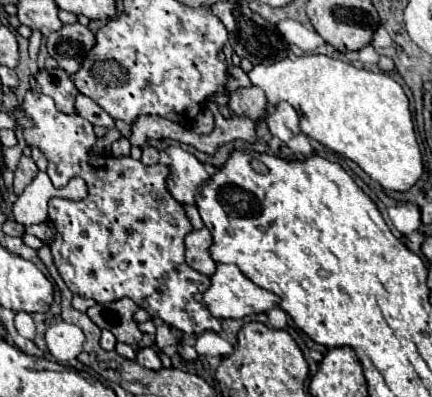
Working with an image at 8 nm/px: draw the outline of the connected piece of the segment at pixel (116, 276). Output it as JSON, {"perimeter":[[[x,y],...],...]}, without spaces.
{"perimeter":[[[28,89],[24,97],[24,109],[34,119],[34,127],[24,129],[24,139],[28,145],[38,145],[48,157],[48,177],[56,189],[64,187],[70,177],[82,177],[88,183],[88,197],[82,201],[66,201],[52,197],[48,201],[50,221],[56,225],[56,239],[50,243],[54,265],[58,267],[60,277],[74,295],[92,297],[98,303],[110,303],[120,297],[130,297],[138,307],[146,309],[152,317],[164,319],[170,327],[176,327],[184,333],[200,335],[204,331],[220,331],[220,321],[194,299],[194,293],[204,291],[210,279],[184,261],[184,235],[192,231],[188,217],[184,215],[182,205],[166,191],[166,165],[158,163],[152,167],[142,165],[132,157],[114,157],[98,153],[96,135],[92,123],[82,115],[62,113],[56,109],[54,101],[48,95],[42,95],[34,89]]]}

